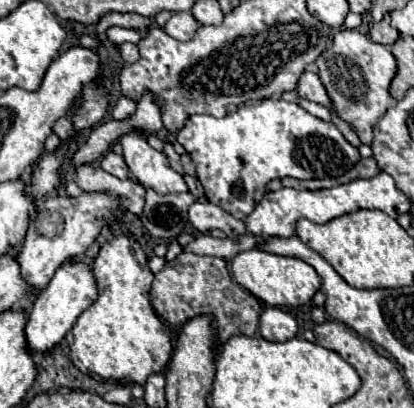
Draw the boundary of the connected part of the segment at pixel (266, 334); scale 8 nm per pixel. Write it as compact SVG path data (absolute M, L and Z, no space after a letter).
M266 307L260 315L260 335L266 341L288 341L296 335L298 325L290 313L278 307Z

